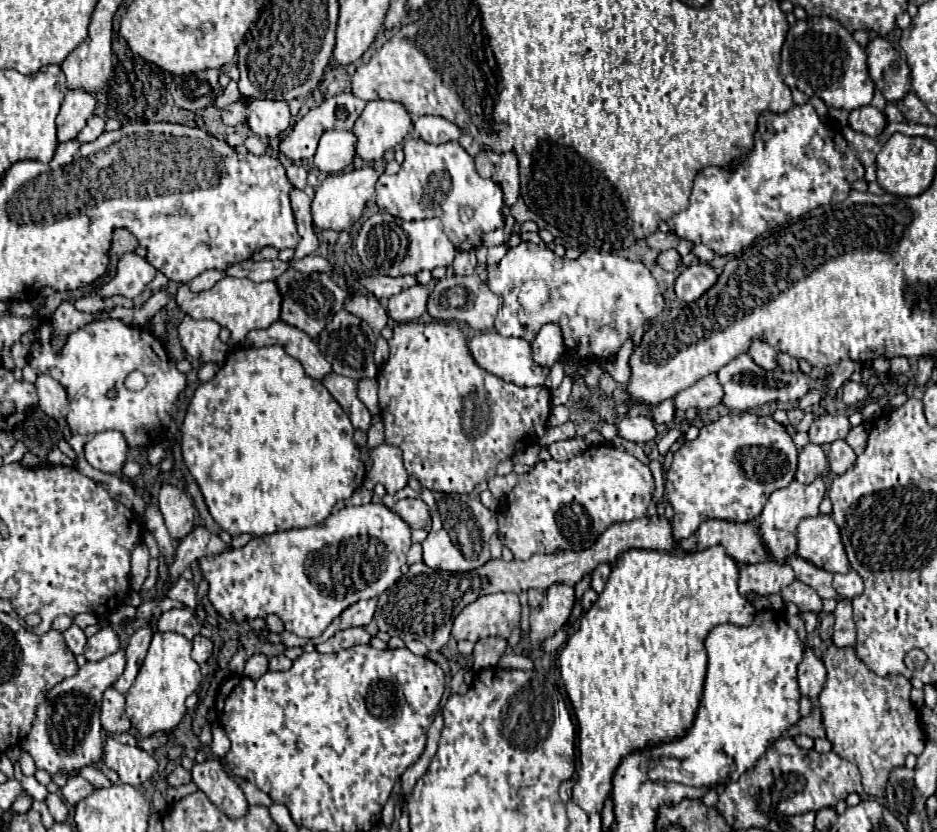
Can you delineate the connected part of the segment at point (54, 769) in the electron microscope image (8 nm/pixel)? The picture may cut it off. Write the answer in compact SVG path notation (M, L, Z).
M124 650L100 660L86 662L76 676L56 684L46 702L36 708L36 718L32 728L22 742L22 748L34 758L36 766L46 770L58 786L64 786L66 780L76 776L84 766L90 766L102 756L102 726L100 726L100 702L106 688L110 688L118 676L124 672Z

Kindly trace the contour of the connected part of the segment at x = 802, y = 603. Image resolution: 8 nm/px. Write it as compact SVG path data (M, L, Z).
M794 580L790 586L786 586L780 596L784 598L784 602L794 602L802 612L822 612L822 598L814 588L806 586L800 580Z

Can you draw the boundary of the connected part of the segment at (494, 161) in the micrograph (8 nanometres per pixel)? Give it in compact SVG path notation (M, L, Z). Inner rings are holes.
M482 150L474 160L478 174L494 180L504 192L504 204L512 206L520 196L519 166L514 152L498 156L490 150Z

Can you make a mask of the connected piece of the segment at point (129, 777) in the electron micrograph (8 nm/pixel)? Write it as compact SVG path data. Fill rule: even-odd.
M108 738L104 744L104 762L110 770L118 772L120 782L134 788L142 786L158 770L156 760L148 752L130 744L122 744L114 738Z

